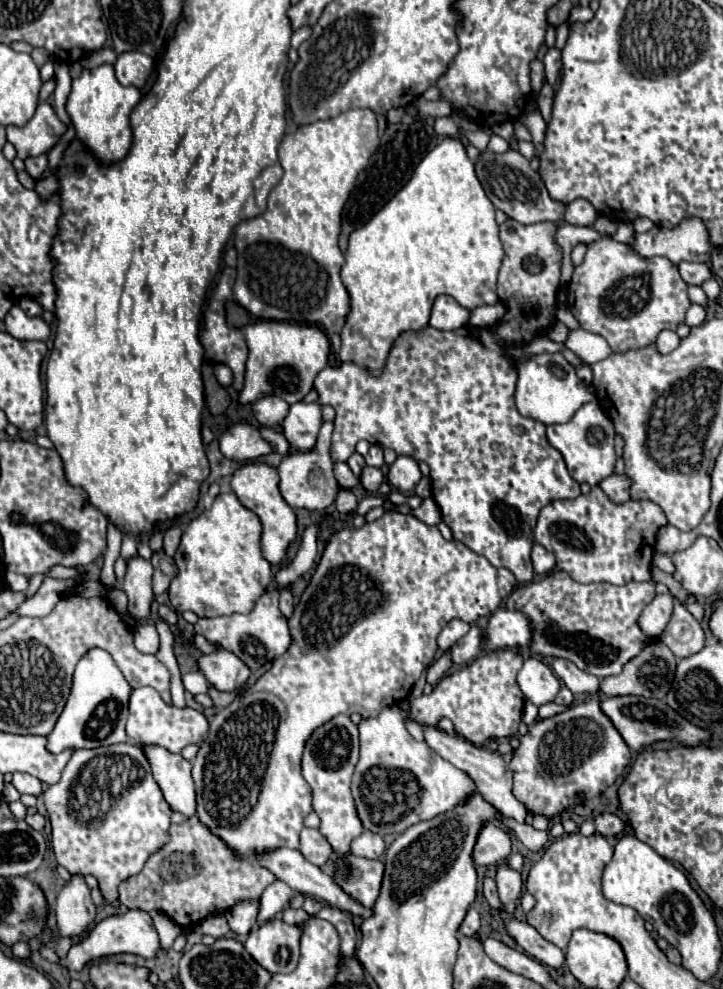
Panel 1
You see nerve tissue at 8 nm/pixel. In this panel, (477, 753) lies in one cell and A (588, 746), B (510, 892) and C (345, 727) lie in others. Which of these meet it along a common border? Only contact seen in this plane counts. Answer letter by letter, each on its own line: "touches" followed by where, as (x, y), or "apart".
A: touches (513, 789)
B: apart
C: apart

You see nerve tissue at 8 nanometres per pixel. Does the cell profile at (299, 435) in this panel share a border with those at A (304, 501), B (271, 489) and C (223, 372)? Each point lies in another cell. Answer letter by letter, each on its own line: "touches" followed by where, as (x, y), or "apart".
A: touches (317, 435)
B: apart
C: apart

